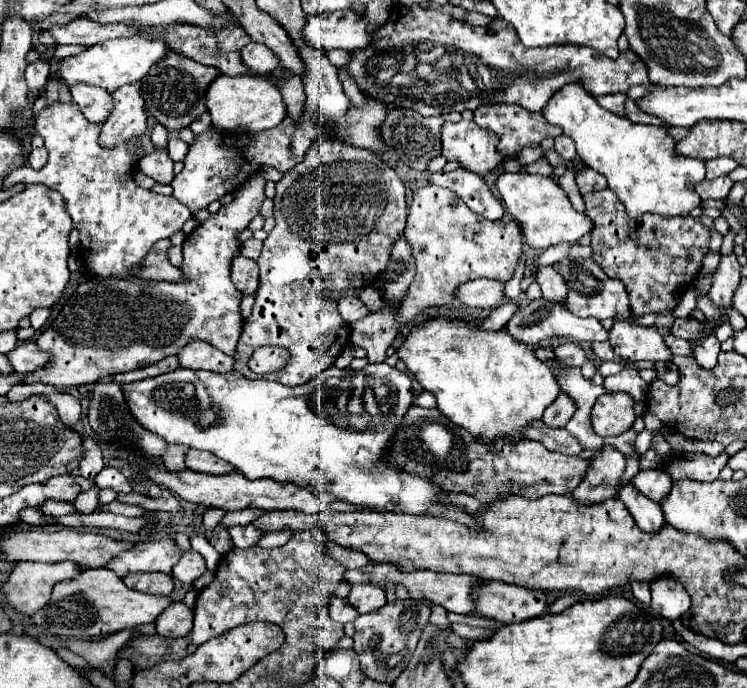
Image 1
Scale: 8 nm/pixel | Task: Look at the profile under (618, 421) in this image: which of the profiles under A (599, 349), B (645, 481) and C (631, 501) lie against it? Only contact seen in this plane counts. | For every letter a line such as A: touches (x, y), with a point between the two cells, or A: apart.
A: apart
B: apart
C: apart

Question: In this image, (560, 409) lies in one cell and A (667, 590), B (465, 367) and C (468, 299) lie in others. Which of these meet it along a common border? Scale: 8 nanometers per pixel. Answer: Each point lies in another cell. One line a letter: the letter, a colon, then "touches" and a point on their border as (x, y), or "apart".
A: apart
B: touches (550, 404)
C: apart

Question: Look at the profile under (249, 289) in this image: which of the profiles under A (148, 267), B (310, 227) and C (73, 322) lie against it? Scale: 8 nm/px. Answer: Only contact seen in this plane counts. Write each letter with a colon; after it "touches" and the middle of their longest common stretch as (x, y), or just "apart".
A: apart
B: touches (258, 277)
C: touches (231, 279)

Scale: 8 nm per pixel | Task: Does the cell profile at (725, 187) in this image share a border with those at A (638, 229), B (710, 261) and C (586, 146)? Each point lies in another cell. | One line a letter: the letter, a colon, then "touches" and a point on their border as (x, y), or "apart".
A: apart
B: apart
C: touches (696, 191)

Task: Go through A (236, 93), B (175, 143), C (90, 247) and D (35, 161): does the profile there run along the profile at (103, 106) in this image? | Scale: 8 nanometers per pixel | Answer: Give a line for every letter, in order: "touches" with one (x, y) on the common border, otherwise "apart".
A: apart
B: apart
C: touches (84, 115)
D: apart

